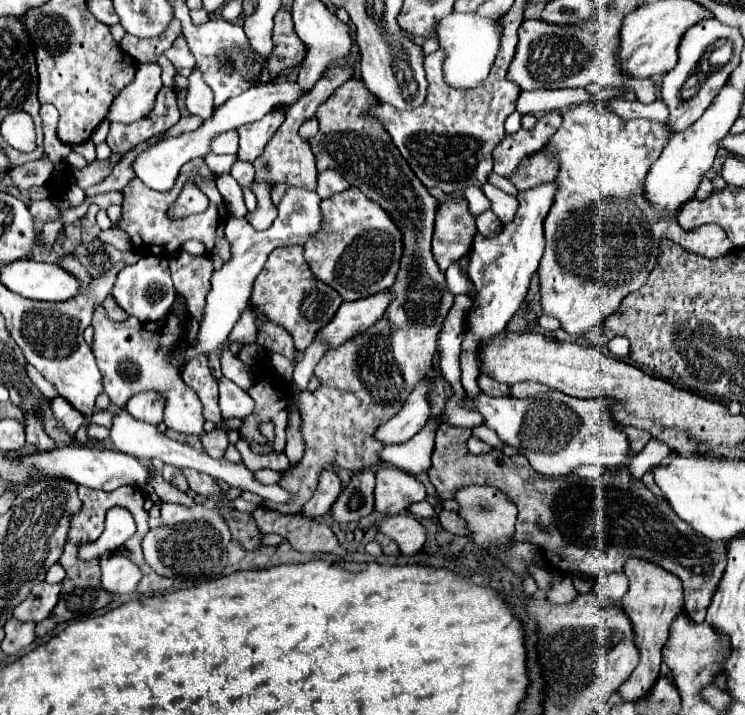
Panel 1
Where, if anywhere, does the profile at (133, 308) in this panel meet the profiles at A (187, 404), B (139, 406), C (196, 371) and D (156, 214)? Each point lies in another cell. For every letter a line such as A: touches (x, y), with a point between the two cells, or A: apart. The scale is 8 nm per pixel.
A: touches (156, 320)
B: apart
C: apart
D: touches (153, 254)

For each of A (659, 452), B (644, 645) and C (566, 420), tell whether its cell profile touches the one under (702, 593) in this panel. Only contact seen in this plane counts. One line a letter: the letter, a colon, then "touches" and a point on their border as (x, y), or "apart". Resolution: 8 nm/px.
A: touches (632, 476)
B: touches (663, 568)
C: touches (538, 472)

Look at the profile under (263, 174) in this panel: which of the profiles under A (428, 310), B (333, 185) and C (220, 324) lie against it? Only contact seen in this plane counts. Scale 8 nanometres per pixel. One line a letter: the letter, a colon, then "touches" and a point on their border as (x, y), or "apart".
A: touches (330, 95)
B: touches (316, 181)
C: touches (303, 187)

